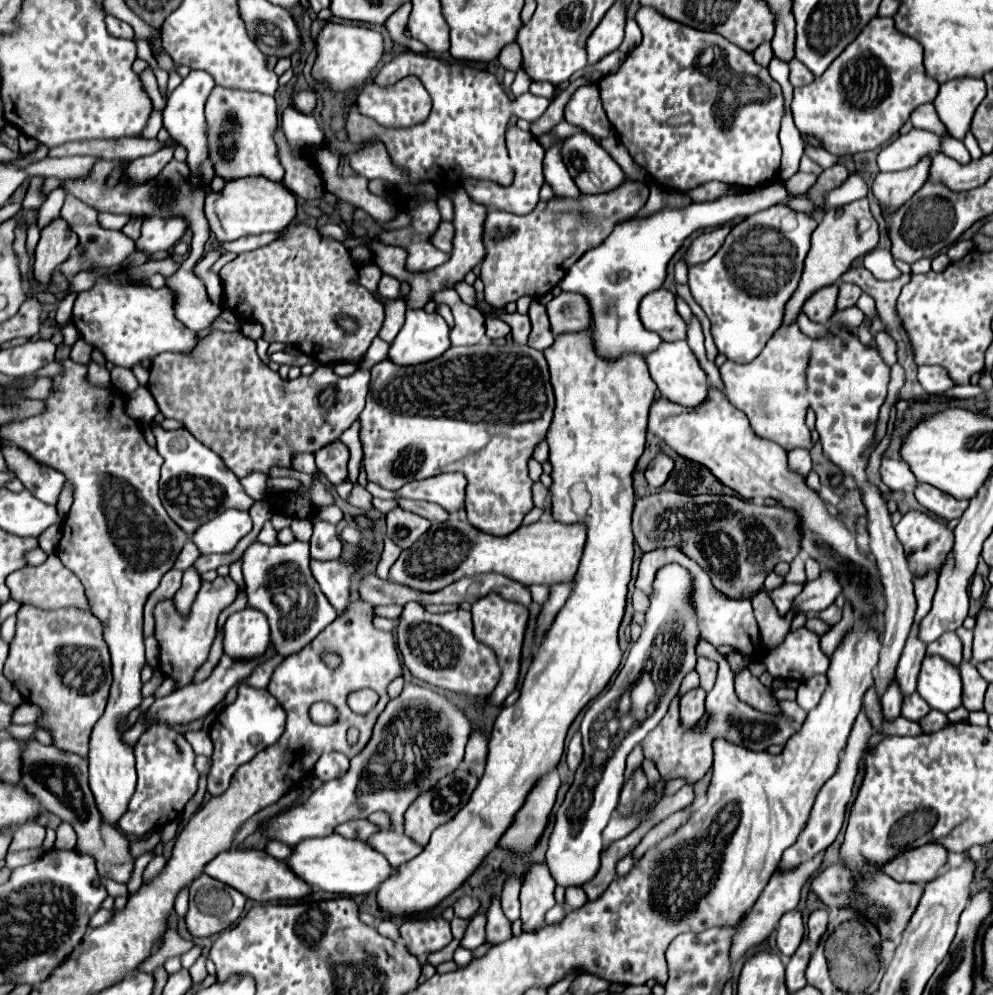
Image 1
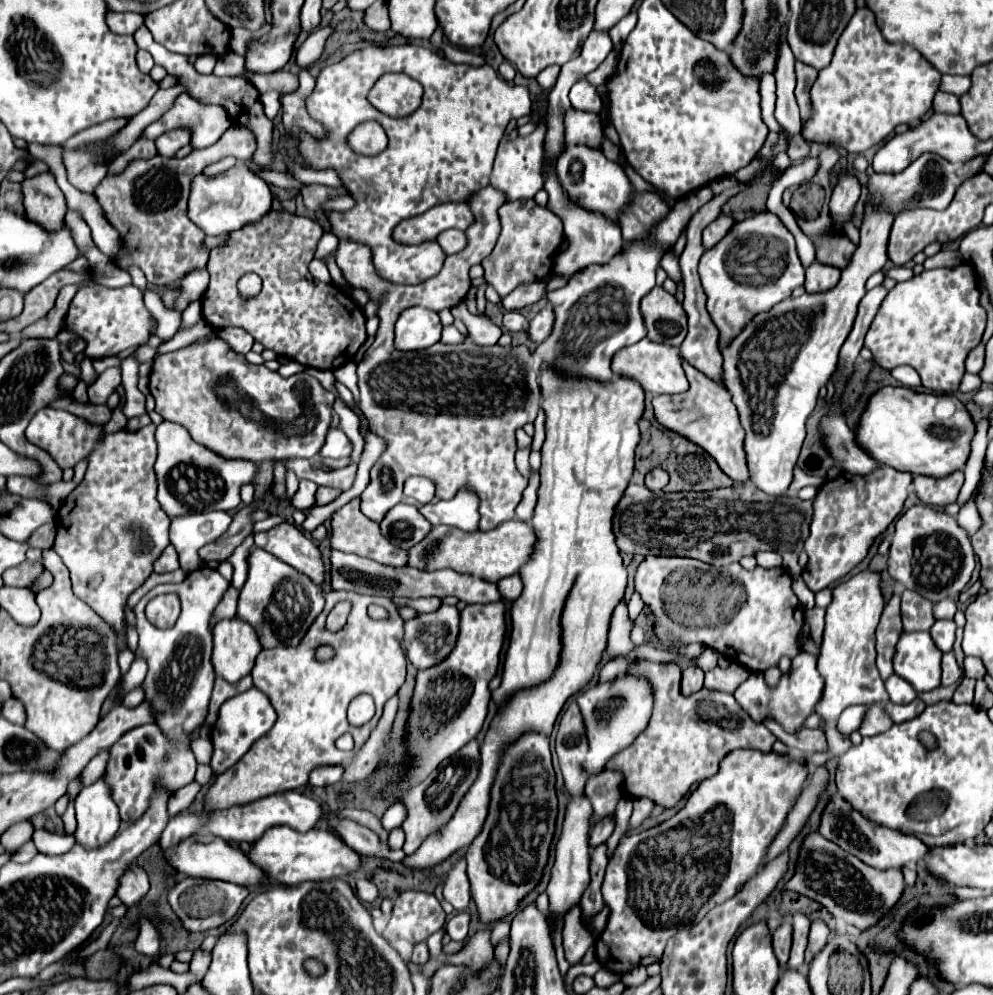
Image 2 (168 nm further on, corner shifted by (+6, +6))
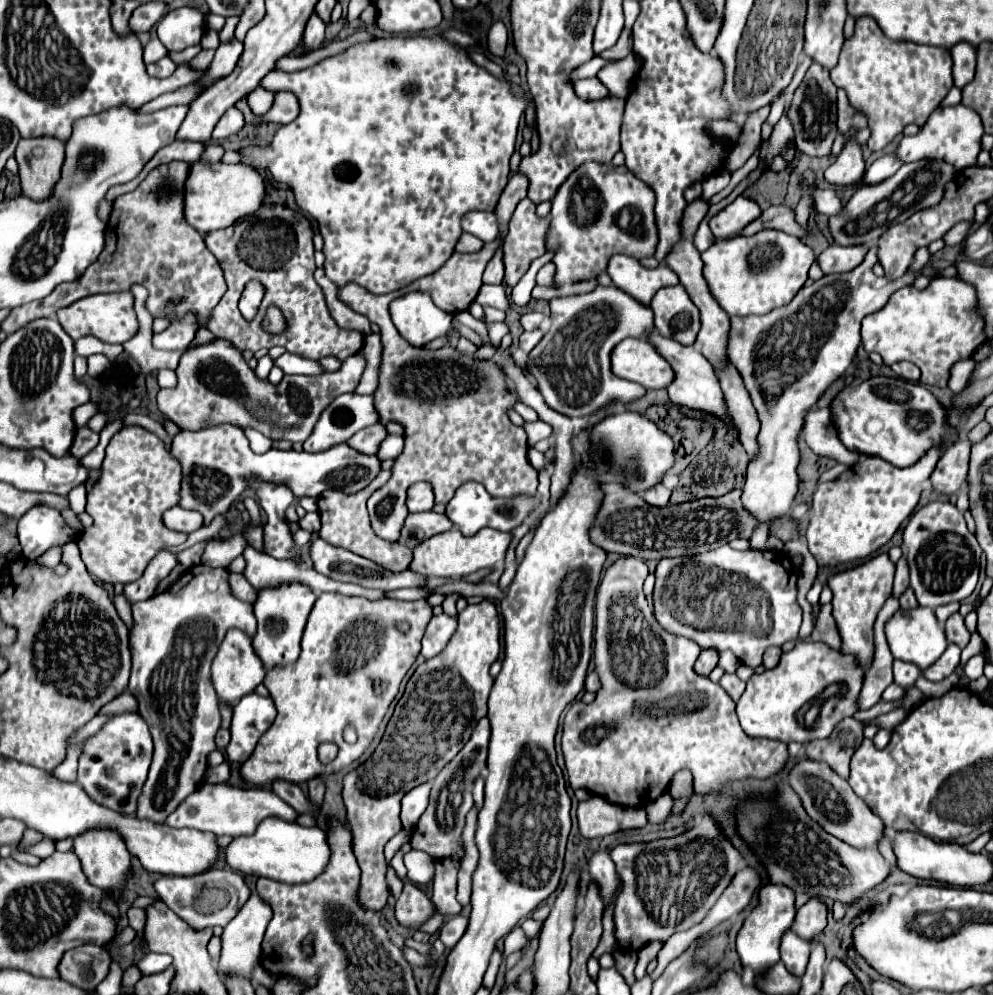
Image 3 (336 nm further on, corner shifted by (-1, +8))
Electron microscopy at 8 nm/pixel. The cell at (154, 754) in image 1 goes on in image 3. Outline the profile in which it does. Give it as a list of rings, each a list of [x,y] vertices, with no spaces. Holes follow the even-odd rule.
[[[137,712],[117,714],[109,718],[101,730],[83,742],[83,756],[79,756],[77,782],[97,802],[119,814],[135,814],[139,790],[147,780],[153,756],[153,740],[145,720]]]

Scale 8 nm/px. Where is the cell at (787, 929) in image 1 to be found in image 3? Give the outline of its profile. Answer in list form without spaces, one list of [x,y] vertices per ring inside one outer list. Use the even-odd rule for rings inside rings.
[[[791,930],[785,932],[781,940],[781,962],[793,976],[803,976],[809,960],[811,944],[799,936],[795,936]]]

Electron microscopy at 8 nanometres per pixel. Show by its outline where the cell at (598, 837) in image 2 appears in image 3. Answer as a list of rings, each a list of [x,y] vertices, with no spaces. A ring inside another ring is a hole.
[[[599,850],[589,860],[589,872],[593,876],[593,882],[599,888],[599,896],[603,900],[603,910],[609,908],[613,902],[615,892],[619,890],[619,878],[615,872],[615,864],[611,862],[611,856],[607,850]]]

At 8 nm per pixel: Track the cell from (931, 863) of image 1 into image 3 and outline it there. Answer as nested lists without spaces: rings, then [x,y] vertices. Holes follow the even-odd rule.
[[[809,758],[797,760],[795,766],[789,770],[789,786],[799,794],[807,814],[813,820],[819,820],[819,824],[823,824],[825,832],[831,832],[831,836],[839,836],[839,840],[855,848],[869,848],[869,846],[875,848],[877,846],[883,834],[883,822],[851,790],[847,780],[843,780],[839,774],[831,770],[829,764],[809,760]]]

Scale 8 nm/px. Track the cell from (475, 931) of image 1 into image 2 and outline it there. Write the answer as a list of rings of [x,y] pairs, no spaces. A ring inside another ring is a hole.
[[[458,912],[456,916],[450,918],[446,932],[452,940],[464,940],[468,936],[468,926],[470,926],[470,914],[468,912]]]

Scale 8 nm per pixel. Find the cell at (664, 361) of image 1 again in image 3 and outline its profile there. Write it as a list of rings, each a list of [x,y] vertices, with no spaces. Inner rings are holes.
[[[625,338],[611,352],[611,370],[615,376],[637,382],[647,390],[665,388],[673,382],[673,370],[665,358],[647,340]]]

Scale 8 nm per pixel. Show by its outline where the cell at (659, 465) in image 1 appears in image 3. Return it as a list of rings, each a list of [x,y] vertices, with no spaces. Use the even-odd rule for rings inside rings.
[[[657,484],[655,488],[649,488],[649,490],[643,494],[643,500],[647,500],[647,504],[651,504],[651,506],[663,508],[663,506],[669,504],[669,496],[671,496],[671,490],[665,488],[663,484]]]

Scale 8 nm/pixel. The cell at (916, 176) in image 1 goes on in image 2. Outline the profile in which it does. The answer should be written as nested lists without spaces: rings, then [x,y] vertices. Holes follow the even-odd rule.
[[[866,202],[860,246],[848,268],[842,270],[836,288],[824,294],[788,298],[770,312],[758,314],[722,352],[722,384],[732,394],[746,430],[744,450],[752,482],[770,496],[784,496],[792,482],[792,468],[806,436],[806,418],[816,406],[818,390],[836,370],[838,352],[852,330],[858,302],[866,294],[864,284],[874,272],[874,222],[894,222],[894,216],[886,206]]]

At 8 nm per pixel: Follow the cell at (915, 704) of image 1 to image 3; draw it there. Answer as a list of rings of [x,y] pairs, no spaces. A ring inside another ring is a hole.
[[[895,660],[893,662],[893,676],[895,676],[895,684],[899,684],[901,688],[911,688],[913,682],[921,676],[921,672],[919,672],[919,668],[915,668],[915,664]]]

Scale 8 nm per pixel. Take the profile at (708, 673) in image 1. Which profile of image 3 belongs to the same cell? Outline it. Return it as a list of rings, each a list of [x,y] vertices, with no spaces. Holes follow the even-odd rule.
[[[725,674],[719,684],[721,684],[721,688],[723,688],[735,702],[741,698],[741,694],[743,694],[743,690],[745,690],[745,682],[741,682],[735,674]]]

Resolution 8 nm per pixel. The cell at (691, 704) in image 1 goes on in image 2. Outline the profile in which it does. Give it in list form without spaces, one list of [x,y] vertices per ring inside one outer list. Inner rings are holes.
[[[686,668],[682,672],[682,694],[684,696],[690,696],[698,690],[702,690],[704,686],[704,672],[700,668]]]

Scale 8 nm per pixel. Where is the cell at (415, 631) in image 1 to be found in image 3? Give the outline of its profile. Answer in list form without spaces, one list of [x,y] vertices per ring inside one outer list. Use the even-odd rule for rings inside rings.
[[[447,614],[433,616],[429,626],[427,626],[427,632],[423,636],[423,650],[421,650],[421,654],[425,658],[437,656],[447,646],[447,642],[451,640],[455,628],[457,628],[457,618],[451,618]]]

